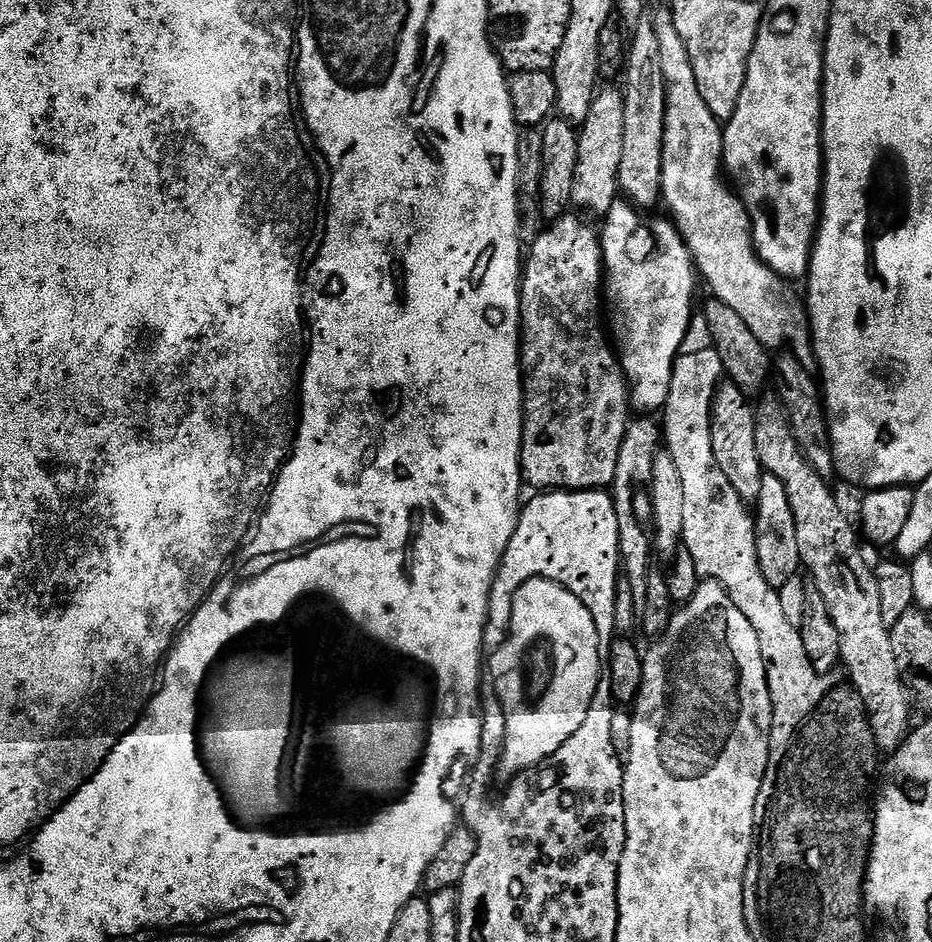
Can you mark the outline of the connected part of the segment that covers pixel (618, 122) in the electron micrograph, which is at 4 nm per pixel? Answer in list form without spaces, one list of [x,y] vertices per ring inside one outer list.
[[[616,86],[604,87],[597,91],[594,102],[590,102],[590,114],[586,114],[578,128],[578,166],[574,166],[572,191],[572,204],[580,207],[581,213],[593,212],[596,218],[603,218],[621,195],[618,166],[622,166],[622,121],[626,115],[623,91]]]

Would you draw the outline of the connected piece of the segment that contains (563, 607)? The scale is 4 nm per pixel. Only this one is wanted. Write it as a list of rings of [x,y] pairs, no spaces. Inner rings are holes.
[[[535,576],[527,580],[518,589],[512,599],[512,617],[503,644],[495,649],[492,656],[492,676],[496,679],[494,691],[506,715],[506,730],[502,737],[500,749],[499,775],[511,778],[524,772],[527,768],[535,768],[543,764],[553,751],[561,748],[574,734],[578,734],[578,726],[586,722],[586,714],[592,705],[594,694],[598,690],[598,682],[602,671],[602,653],[600,651],[600,630],[586,606],[573,592],[565,588],[558,580],[547,580],[545,576]],[[545,640],[552,647],[552,660],[556,669],[552,672],[552,681],[544,692],[544,697],[533,708],[520,708],[524,704],[524,676],[520,673],[520,663],[531,644]]]

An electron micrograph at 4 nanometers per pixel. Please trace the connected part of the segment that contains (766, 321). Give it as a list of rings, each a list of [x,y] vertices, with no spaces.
[[[664,10],[652,20],[652,29],[658,38],[658,55],[662,62],[662,78],[666,88],[666,126],[664,127],[664,149],[662,150],[662,193],[663,203],[668,203],[671,219],[692,255],[696,271],[708,283],[711,295],[726,302],[750,326],[750,334],[769,350],[788,349],[801,364],[813,363],[812,329],[808,323],[808,309],[805,301],[795,292],[793,285],[779,276],[774,269],[766,266],[757,254],[752,241],[752,223],[743,200],[730,187],[724,166],[724,130],[721,121],[710,114],[702,94],[698,91],[698,78],[694,78],[694,66],[690,66],[690,54],[686,54],[686,42],[678,35],[672,21],[671,11]]]

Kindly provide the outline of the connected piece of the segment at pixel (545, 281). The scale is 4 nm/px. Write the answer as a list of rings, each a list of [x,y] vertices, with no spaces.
[[[565,214],[559,220],[551,221],[548,229],[541,231],[531,241],[532,253],[527,253],[522,264],[522,283],[520,285],[520,370],[524,378],[524,437],[520,470],[525,481],[528,480],[536,490],[567,490],[569,492],[590,492],[607,489],[614,482],[618,470],[618,454],[622,450],[624,435],[630,423],[630,385],[624,375],[624,365],[617,353],[612,352],[604,332],[600,329],[600,308],[602,312],[602,285],[604,278],[604,255],[600,245],[600,232],[592,224],[587,224],[579,215]]]

